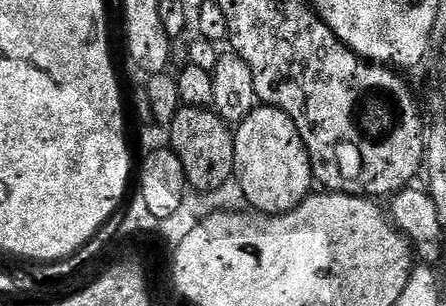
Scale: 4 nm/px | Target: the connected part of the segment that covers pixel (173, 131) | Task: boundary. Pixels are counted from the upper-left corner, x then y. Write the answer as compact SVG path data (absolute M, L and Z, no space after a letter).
M182 106L174 121L167 128L168 146L172 148L183 165L188 186L192 190L208 192L219 189L228 179L234 178L235 172L235 134L230 124L222 121L216 111L204 107Z

